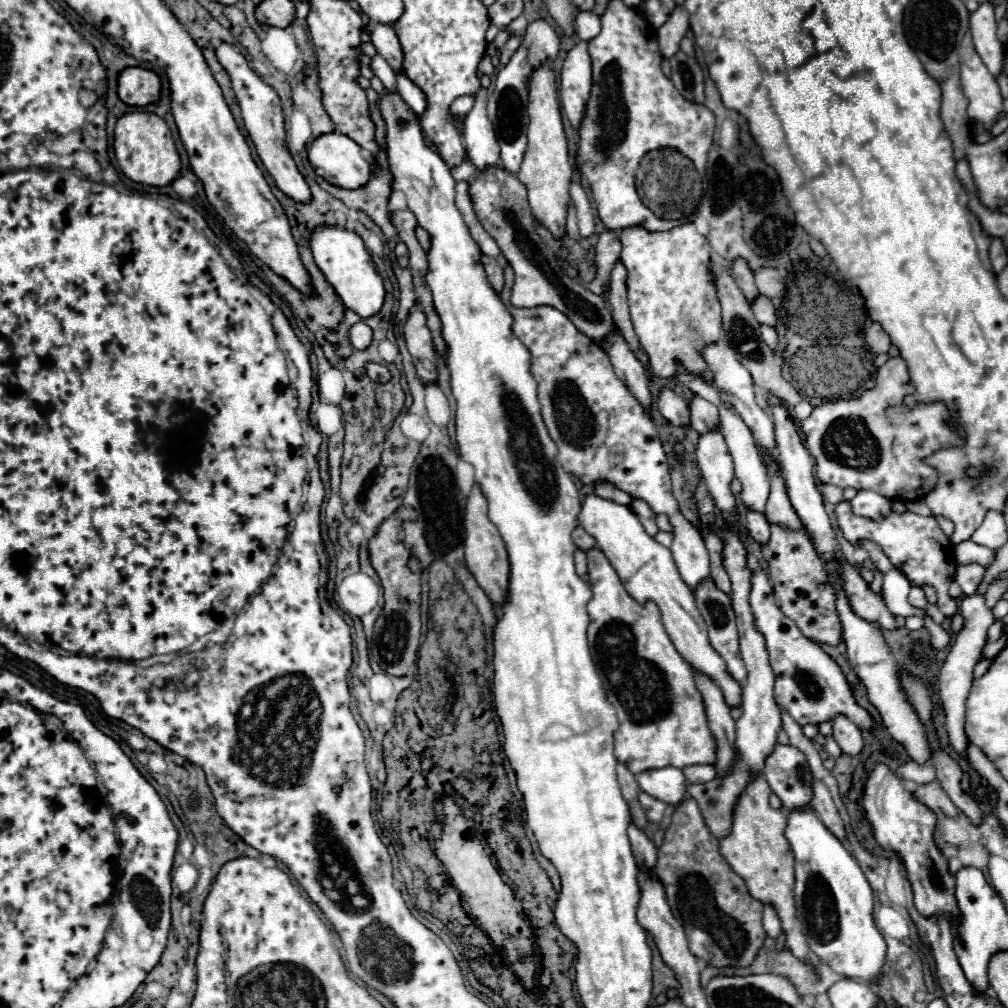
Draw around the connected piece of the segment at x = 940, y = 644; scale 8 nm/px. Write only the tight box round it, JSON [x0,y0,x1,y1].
[925,616,951,650]

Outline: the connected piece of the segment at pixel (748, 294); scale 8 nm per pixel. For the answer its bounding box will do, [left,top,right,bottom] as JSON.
[731,258,759,302]

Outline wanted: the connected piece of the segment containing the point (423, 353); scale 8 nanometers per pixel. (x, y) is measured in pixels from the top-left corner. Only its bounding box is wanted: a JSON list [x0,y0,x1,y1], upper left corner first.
[405,310,437,382]

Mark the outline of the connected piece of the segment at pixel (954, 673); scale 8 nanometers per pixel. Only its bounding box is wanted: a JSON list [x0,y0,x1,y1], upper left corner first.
[939,596,993,756]

